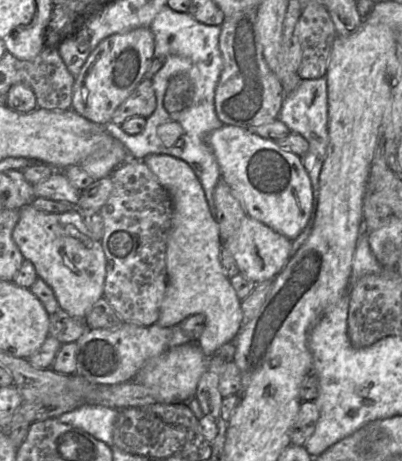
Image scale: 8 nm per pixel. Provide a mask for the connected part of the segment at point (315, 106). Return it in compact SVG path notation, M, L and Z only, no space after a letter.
M323 76L317 79L301 79L298 87L292 93L284 97L277 119L283 122L290 132L302 135L309 143L309 150L302 158L302 162L312 182L312 211L317 213L320 176L329 144L328 93L326 77Z

